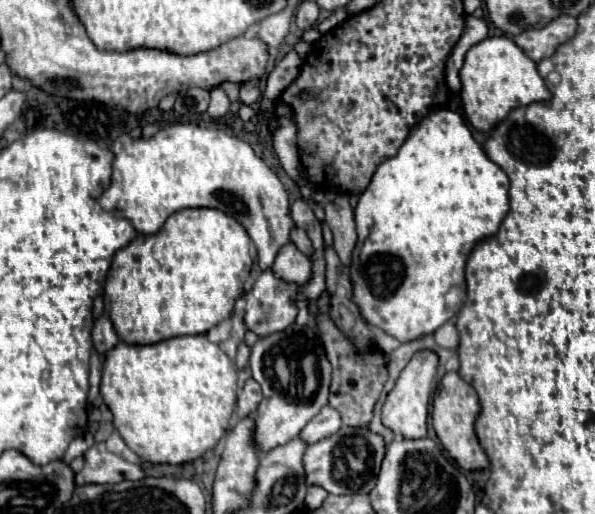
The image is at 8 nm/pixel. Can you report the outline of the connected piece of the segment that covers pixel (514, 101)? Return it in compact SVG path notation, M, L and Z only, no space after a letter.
M494 36L474 44L464 58L460 82L464 116L470 126L480 132L494 128L494 124L504 120L512 108L550 100L550 92L536 70L536 62L532 62L508 36Z

